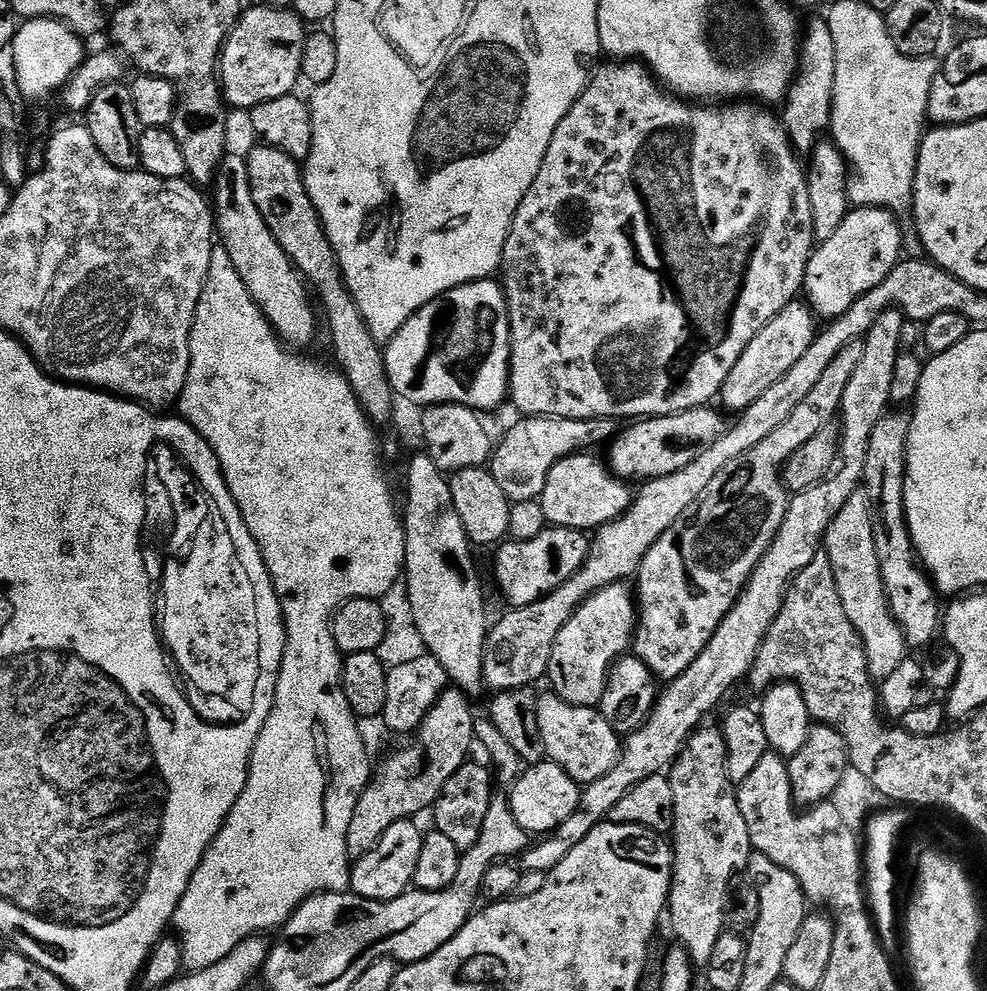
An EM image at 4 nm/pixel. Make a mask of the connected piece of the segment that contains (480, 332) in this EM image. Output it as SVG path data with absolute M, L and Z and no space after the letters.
M492 278L476 280L472 284L459 284L454 290L445 292L444 295L440 296L437 300L431 300L430 303L422 306L414 313L406 322L406 326L402 326L402 330L398 330L398 334L394 334L394 338L387 341L383 353L388 381L390 382L393 393L395 393L401 401L417 400L420 406L450 403L461 404L467 408L476 409L477 413L480 414L485 414L484 412L490 411L491 408L498 407L503 400L505 403L510 396L508 391L508 371L510 370L510 354L512 353L512 335L510 334L510 322L508 321L508 303L504 301L503 287Z

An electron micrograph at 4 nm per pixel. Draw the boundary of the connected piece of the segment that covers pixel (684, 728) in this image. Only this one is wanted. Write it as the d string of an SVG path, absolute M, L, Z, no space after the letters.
M888 308L885 312L878 313L876 321L870 326L868 333L862 337L862 358L858 358L858 366L854 366L854 374L850 374L850 382L846 382L846 390L842 394L838 413L840 450L831 472L826 479L810 486L810 490L793 495L789 499L786 518L782 522L774 542L766 550L766 554L760 559L758 566L752 571L752 576L745 584L744 591L737 598L734 607L728 611L726 618L722 618L718 630L714 630L706 650L702 650L702 654L698 654L698 658L694 658L694 662L690 662L688 669L682 674L678 674L678 678L667 681L665 688L668 689L665 692L663 689L657 695L656 705L652 707L647 722L637 732L627 733L623 737L620 761L616 764L616 768L592 784L583 785L580 794L580 806L574 810L574 814L570 814L570 818L566 818L566 822L562 822L562 826L558 826L556 831L551 833L550 838L537 839L540 840L537 844L535 841L531 846L524 849L518 860L519 867L524 872L542 872L545 874L553 872L558 866L558 862L562 862L562 858L566 858L566 854L570 854L570 850L574 850L574 846L578 846L578 842L582 842L582 838L586 838L586 834L590 834L590 830L594 830L594 826L603 824L608 820L614 802L626 798L626 794L630 790L634 790L634 786L638 786L638 782L646 782L646 778L667 773L676 763L676 757L679 756L681 748L687 744L689 736L701 727L707 721L704 719L727 698L728 691L739 680L741 683L747 677L749 670L754 666L758 650L774 622L774 618L778 618L780 607L784 604L784 594L788 591L788 585L792 583L793 578L801 570L810 566L812 559L821 551L824 533L827 532L830 522L834 522L834 518L838 518L838 510L842 510L842 506L846 506L848 499L861 487L864 467L866 466L866 454L870 450L870 434L874 434L874 426L878 426L878 422L890 408L890 382L894 380L896 359L902 355L900 339L904 336L904 324L906 325L906 317L901 314L899 308Z

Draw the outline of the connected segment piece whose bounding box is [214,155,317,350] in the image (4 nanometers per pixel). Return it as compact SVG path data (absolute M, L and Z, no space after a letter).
M225 155L224 161L221 162L218 170L216 171L214 189L215 188L216 188L216 204L215 204L215 200L214 200L214 228L215 228L215 231L218 233L219 243L220 243L220 240L222 243L224 243L224 244L221 244L223 251L228 252L230 254L230 262L234 262L234 270L238 270L238 278L242 278L242 282L246 286L246 290L250 290L250 298L254 298L254 302L257 304L257 306L259 306L261 308L261 310L264 311L264 316L270 322L270 326L273 328L273 330L275 330L276 335L280 337L281 341L283 341L283 343L285 345L291 346L293 349L296 349L296 350L304 350L304 347L306 347L307 344L312 344L316 340L316 312L317 312L317 309L314 307L314 304L313 304L314 309L312 309L312 304L310 301L308 301L308 296L310 297L310 292L309 292L309 289L306 287L305 281L302 279L300 273L296 271L296 268L290 262L290 258L286 258L286 254L282 250L282 246L278 246L278 242L274 242L274 234L270 234L270 226L266 226L266 222L262 218L262 214L258 214L258 206L254 206L254 198L252 197L252 191L250 190L250 178L248 177L247 159L244 159L242 157L230 157L230 156Z

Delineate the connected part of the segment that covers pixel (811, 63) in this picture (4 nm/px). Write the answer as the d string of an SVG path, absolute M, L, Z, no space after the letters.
M820 18L820 20L807 21L806 27L802 32L802 39L800 41L800 62L796 66L796 79L793 80L790 87L788 87L788 95L783 101L782 109L784 108L784 116L782 115L782 127L788 134L788 141L792 143L793 149L800 154L811 153L812 149L817 144L821 143L820 136L829 131L829 124L831 122L832 110L832 91L834 90L835 82L835 50L834 40L831 38L830 26L827 19Z

